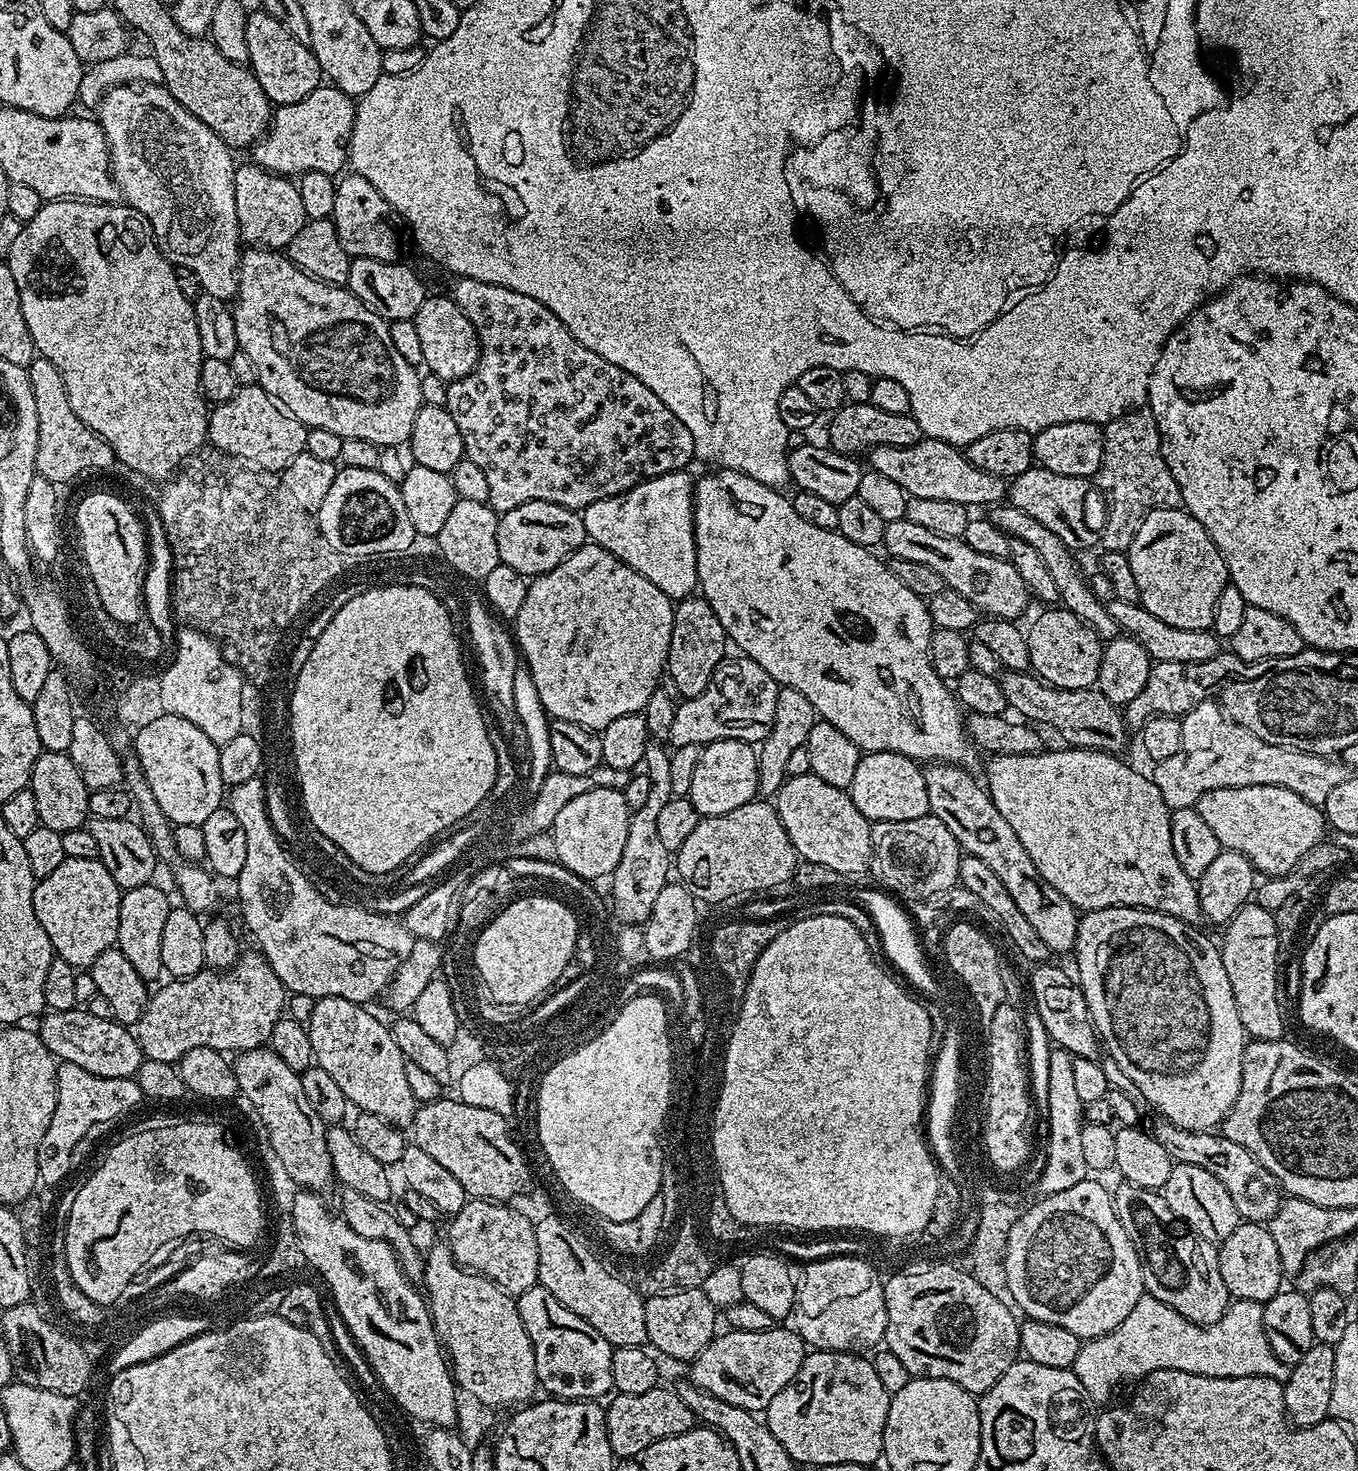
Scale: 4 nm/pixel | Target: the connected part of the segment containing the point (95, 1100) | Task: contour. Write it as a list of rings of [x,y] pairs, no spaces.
[[[74,1062],[57,1063],[54,1114],[50,1117],[50,1126],[46,1126],[42,1146],[38,1146],[39,1183],[62,1183],[72,1168],[72,1155],[87,1138],[88,1131],[134,1111],[139,1104],[142,1104],[142,1097],[135,1079],[98,1078],[98,1074],[90,1074],[90,1070],[74,1066]]]

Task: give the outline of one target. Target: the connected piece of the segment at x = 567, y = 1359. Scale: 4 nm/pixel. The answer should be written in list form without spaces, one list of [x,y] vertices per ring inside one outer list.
[[[539,1282],[530,1286],[521,1296],[515,1297],[518,1306],[518,1318],[522,1318],[522,1326],[526,1326],[526,1334],[530,1338],[530,1346],[534,1346],[534,1362],[536,1378],[541,1389],[544,1388],[549,1397],[562,1400],[595,1400],[600,1396],[607,1397],[613,1391],[610,1362],[612,1361],[612,1344],[586,1322],[586,1318],[578,1318],[574,1310],[566,1310],[550,1290],[546,1290]]]

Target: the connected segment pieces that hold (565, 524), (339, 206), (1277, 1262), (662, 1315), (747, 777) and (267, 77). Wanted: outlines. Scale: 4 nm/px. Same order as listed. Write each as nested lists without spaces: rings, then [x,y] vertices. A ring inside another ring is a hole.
[[[526,502],[503,513],[498,522],[498,554],[500,563],[518,570],[525,578],[535,578],[554,570],[574,550],[588,540],[584,517],[577,509],[558,506],[554,502]]]
[[[344,174],[339,177],[334,194],[334,210],[330,217],[338,230],[338,242],[348,256],[361,256],[375,260],[399,261],[400,239],[406,236],[402,217],[392,209],[390,202],[366,182],[366,178],[355,174]]]
[[[1242,1222],[1234,1230],[1234,1234],[1230,1234],[1230,1238],[1219,1241],[1218,1270],[1222,1270],[1222,1282],[1226,1282],[1229,1297],[1237,1300],[1253,1300],[1263,1304],[1264,1301],[1274,1298],[1274,1294],[1281,1291],[1285,1283],[1282,1258],[1278,1258],[1278,1245],[1274,1243],[1270,1230],[1264,1224]]]
[[[683,1288],[673,1293],[650,1296],[644,1302],[645,1337],[650,1344],[652,1342],[653,1349],[658,1348],[664,1355],[691,1362],[716,1335],[716,1316],[718,1309],[713,1306],[703,1288]]]
[[[723,740],[703,745],[698,758],[698,767],[690,781],[687,799],[692,801],[694,810],[701,816],[721,816],[746,806],[758,796],[757,749],[741,740]]]
[[[256,10],[249,15],[246,22],[246,46],[250,50],[250,58],[247,67],[258,78],[258,86],[266,93],[273,105],[289,104],[306,98],[316,88],[321,87],[322,73],[316,55],[311,47],[298,38],[293,38],[284,27],[270,14],[263,10]]]

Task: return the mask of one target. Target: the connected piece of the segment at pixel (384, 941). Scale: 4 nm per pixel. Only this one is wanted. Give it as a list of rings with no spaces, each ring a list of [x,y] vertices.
[[[260,776],[250,782],[231,785],[226,796],[226,806],[238,818],[242,831],[246,833],[246,863],[242,874],[236,877],[234,887],[240,895],[240,912],[250,935],[256,939],[259,955],[278,974],[289,993],[310,994],[317,998],[337,996],[357,1002],[369,1002],[387,989],[393,974],[413,946],[412,935],[404,929],[403,923],[391,915],[368,912],[354,905],[332,905],[303,876],[296,861],[286,851],[285,845],[276,835],[268,817],[264,782]]]

